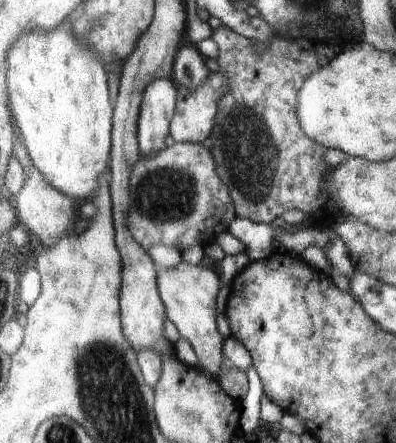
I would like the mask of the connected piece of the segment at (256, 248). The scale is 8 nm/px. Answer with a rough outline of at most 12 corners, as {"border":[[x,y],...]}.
{"border":[[236,216],[227,231],[242,242],[249,261],[276,253],[281,217],[257,224]]}

